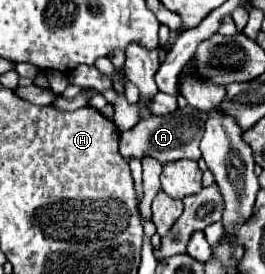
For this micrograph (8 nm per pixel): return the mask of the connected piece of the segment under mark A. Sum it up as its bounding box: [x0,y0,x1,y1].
[120,106,204,164]

